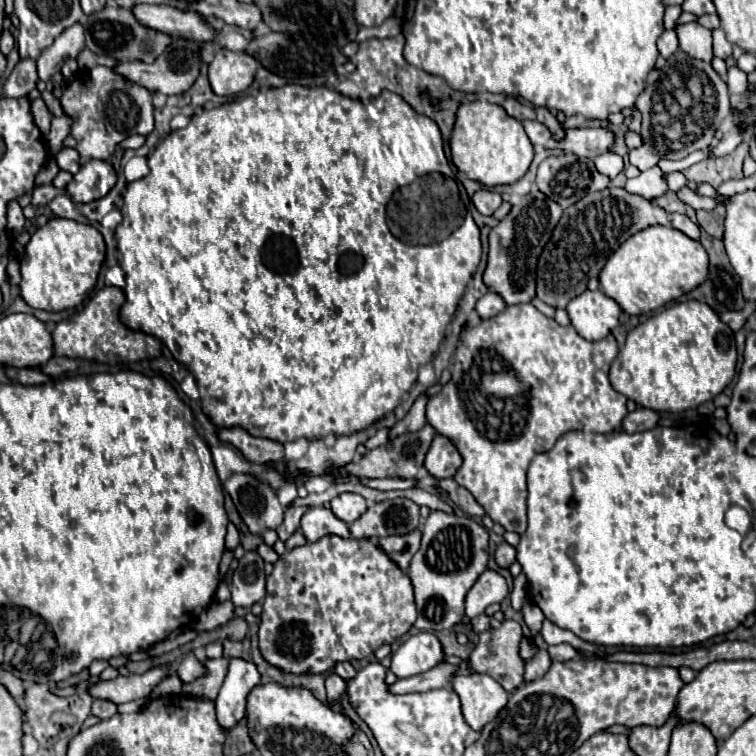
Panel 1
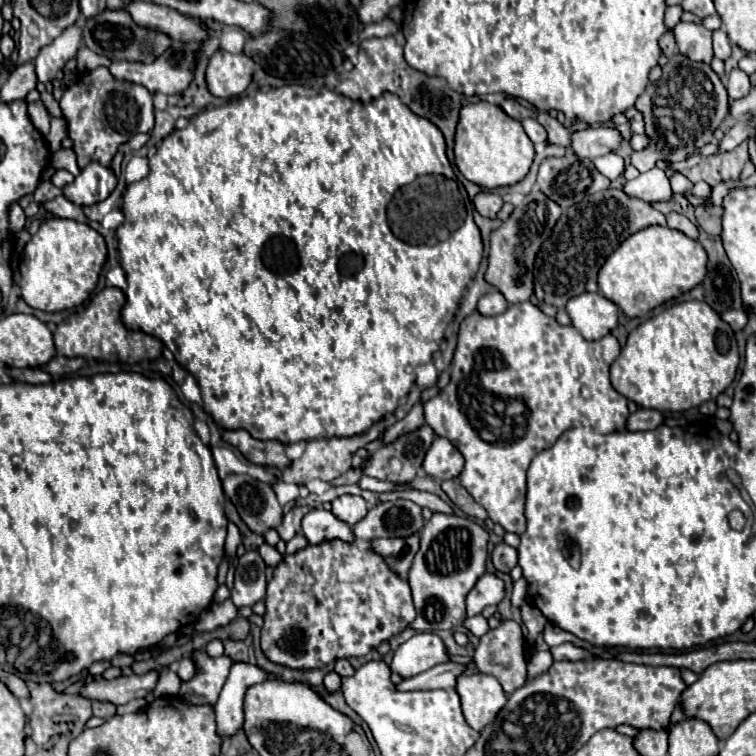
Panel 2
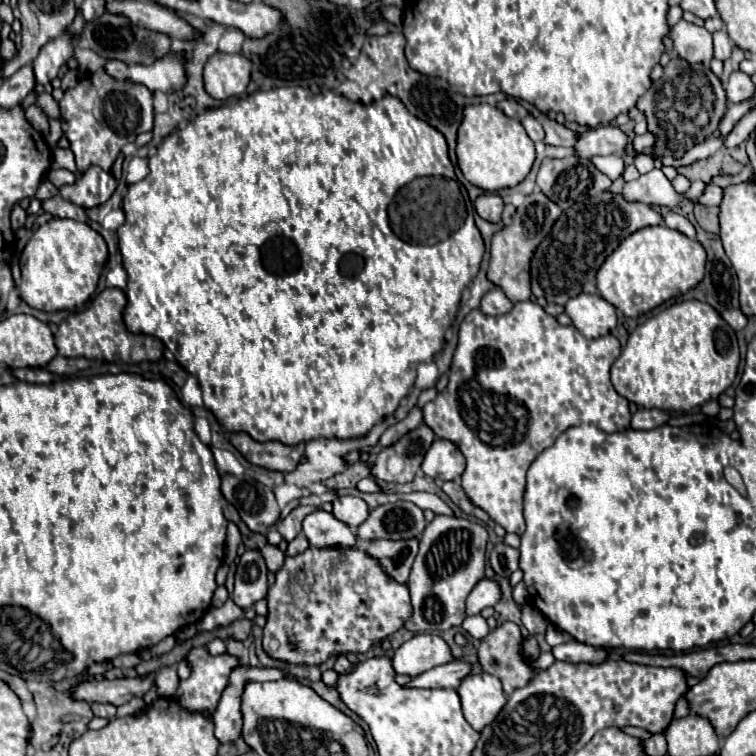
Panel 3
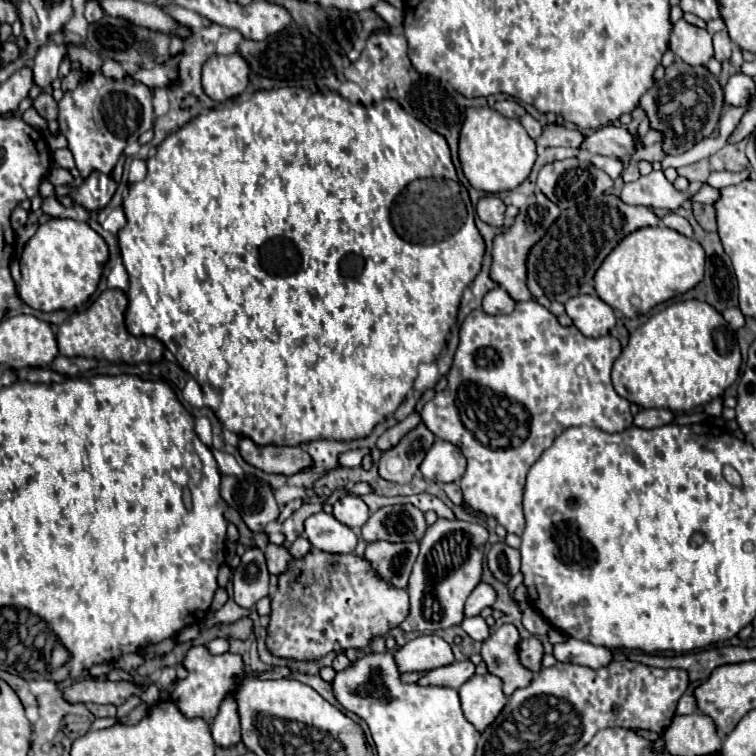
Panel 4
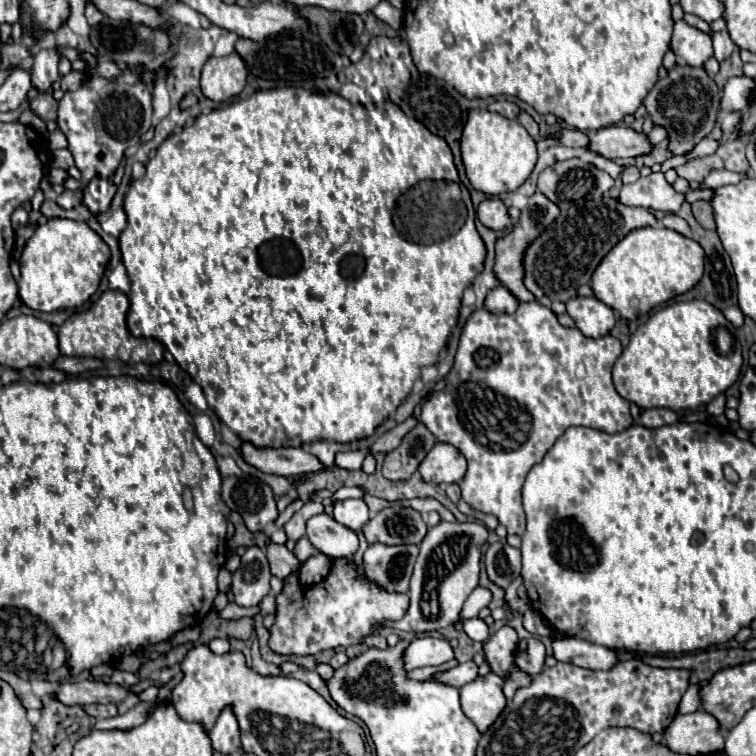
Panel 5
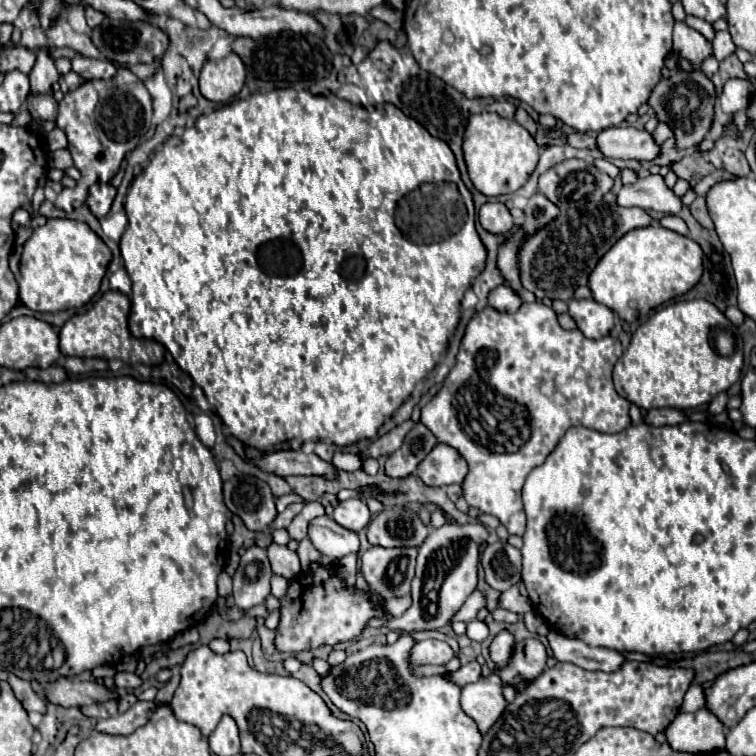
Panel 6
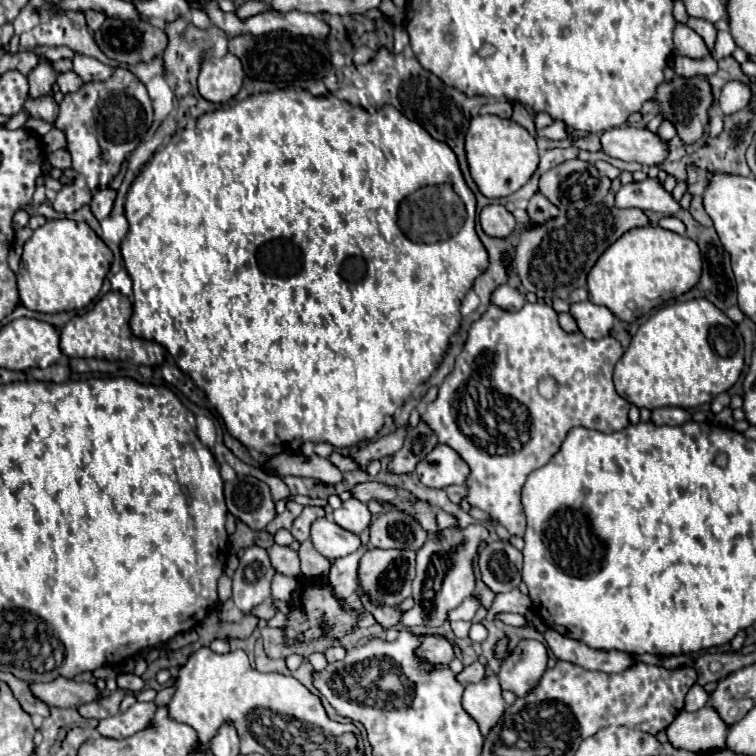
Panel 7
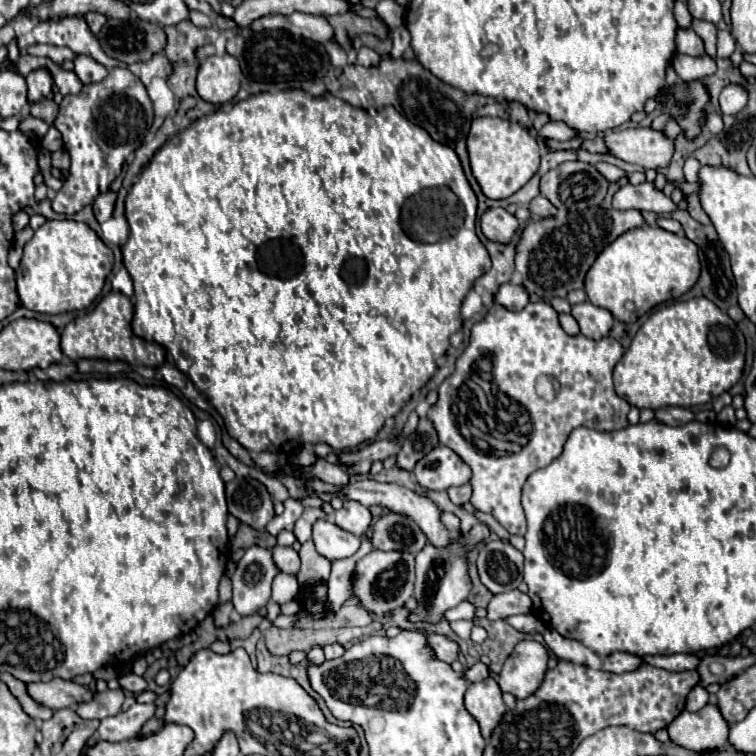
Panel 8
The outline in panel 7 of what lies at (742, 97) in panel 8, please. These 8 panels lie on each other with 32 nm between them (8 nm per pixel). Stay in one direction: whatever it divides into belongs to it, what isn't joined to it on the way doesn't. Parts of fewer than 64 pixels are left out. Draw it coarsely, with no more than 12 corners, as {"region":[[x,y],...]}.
{"region":[[730,80],[720,94],[724,114],[748,106],[748,84]]}

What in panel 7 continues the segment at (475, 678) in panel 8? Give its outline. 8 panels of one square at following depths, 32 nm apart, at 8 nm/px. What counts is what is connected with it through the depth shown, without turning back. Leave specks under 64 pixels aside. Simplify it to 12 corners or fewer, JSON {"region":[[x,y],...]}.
{"region":[[480,662],[464,666],[456,674],[460,684],[478,682],[484,678],[484,666]]}

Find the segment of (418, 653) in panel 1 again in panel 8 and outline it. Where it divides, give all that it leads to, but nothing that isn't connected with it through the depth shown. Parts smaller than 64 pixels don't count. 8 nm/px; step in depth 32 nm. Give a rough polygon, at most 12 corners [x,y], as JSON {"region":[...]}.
{"region":[[430,634],[428,648],[446,664],[458,658],[458,644]]}

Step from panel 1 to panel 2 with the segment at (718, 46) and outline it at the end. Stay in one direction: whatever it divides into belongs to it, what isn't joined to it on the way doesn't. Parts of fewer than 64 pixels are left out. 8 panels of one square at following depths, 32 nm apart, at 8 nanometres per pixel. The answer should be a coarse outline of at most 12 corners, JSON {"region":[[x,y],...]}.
{"region":[[724,30],[712,35],[716,58],[726,60],[732,53]]}

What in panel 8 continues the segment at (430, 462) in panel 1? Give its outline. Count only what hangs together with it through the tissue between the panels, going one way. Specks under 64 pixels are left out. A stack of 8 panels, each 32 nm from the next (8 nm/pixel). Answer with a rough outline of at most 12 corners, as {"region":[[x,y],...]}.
{"region":[[440,444],[416,464],[428,490],[466,484],[472,470]]}

